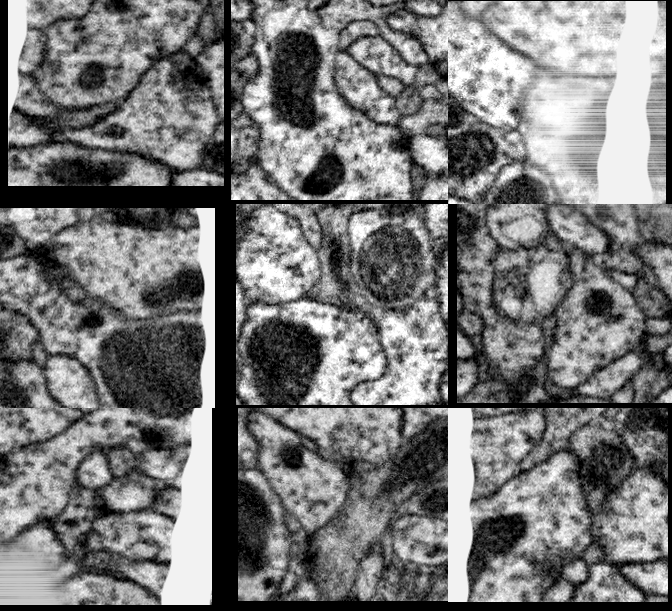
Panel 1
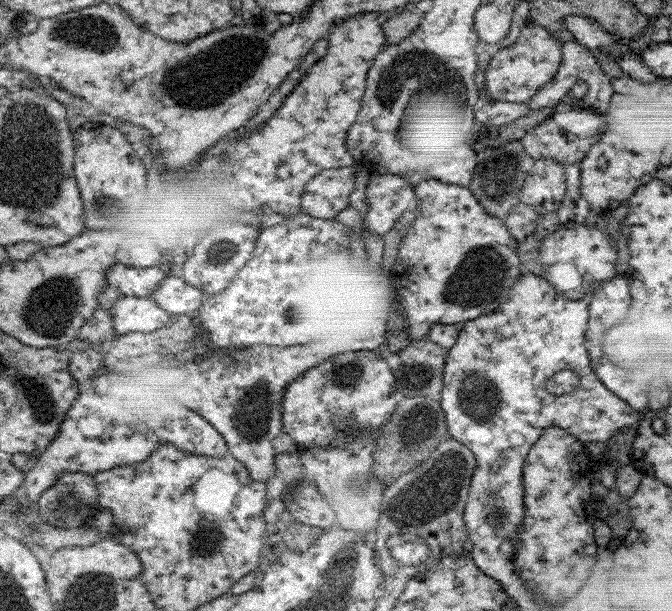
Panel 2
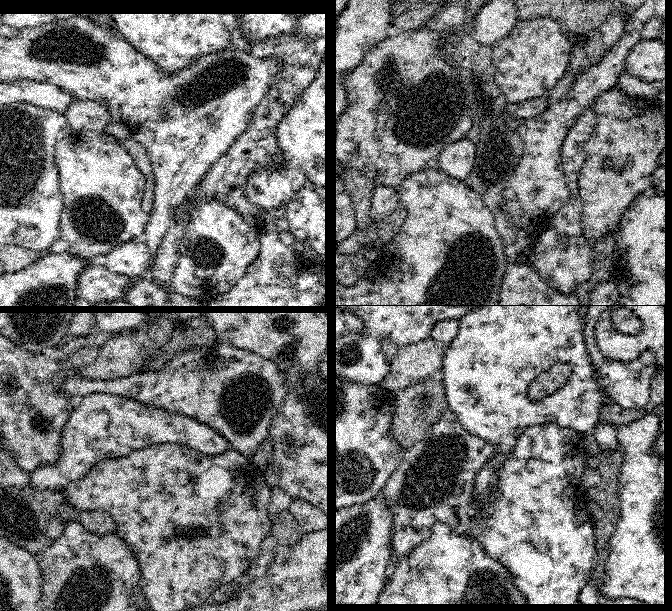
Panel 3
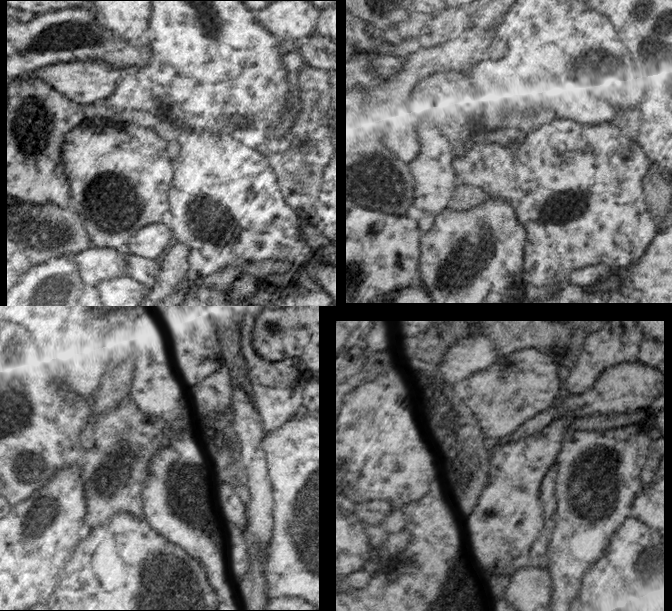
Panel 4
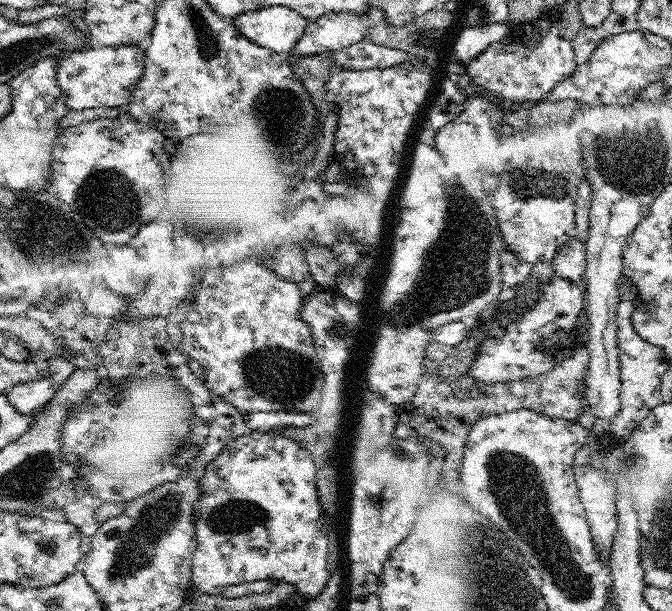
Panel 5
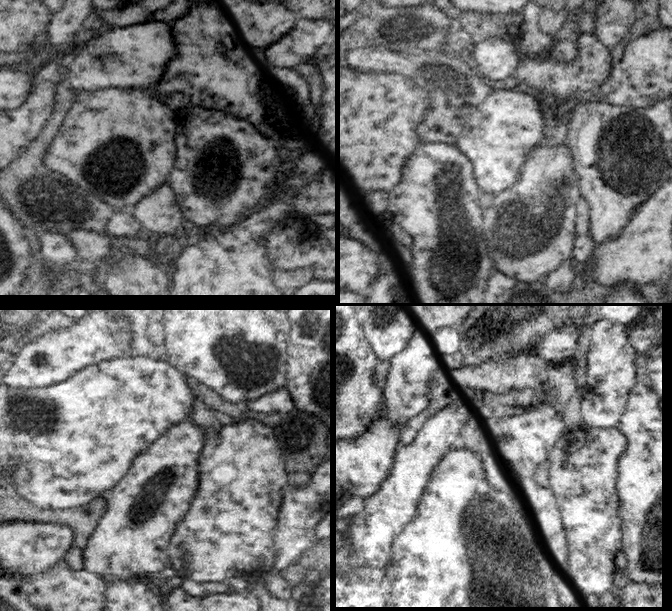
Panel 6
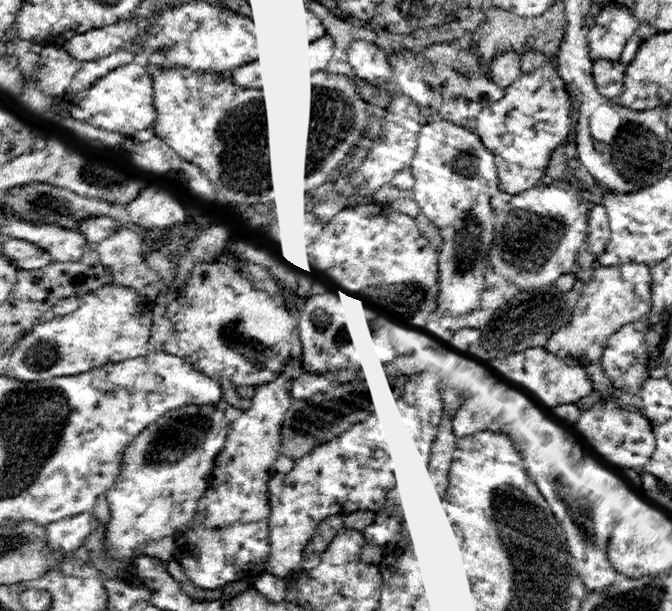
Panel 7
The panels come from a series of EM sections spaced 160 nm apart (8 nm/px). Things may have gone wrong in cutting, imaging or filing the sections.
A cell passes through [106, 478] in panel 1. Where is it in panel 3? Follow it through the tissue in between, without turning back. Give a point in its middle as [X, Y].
[133, 259]

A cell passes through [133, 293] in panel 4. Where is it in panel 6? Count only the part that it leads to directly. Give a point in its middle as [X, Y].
[96, 247]

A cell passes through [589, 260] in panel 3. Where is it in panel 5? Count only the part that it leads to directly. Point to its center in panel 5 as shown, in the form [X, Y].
[570, 264]

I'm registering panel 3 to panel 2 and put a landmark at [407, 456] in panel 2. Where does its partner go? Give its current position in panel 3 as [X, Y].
[399, 448]

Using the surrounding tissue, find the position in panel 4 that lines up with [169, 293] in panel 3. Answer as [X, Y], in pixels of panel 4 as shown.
[187, 280]

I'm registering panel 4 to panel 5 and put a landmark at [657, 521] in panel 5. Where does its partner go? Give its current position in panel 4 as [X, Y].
[298, 524]

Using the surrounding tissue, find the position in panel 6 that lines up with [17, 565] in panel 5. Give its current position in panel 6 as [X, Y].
[0, 568]

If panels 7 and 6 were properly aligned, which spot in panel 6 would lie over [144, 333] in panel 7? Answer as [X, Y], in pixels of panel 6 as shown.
[145, 337]

